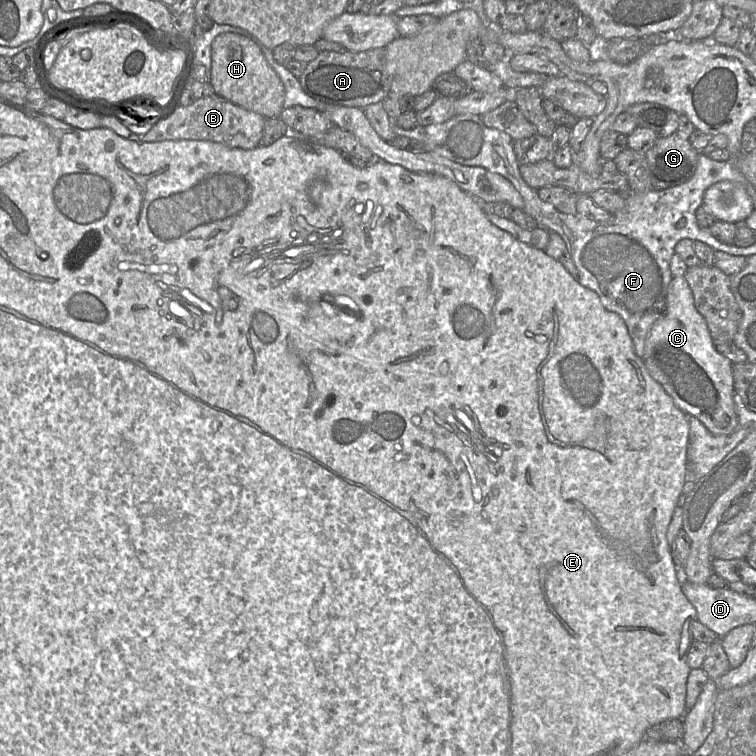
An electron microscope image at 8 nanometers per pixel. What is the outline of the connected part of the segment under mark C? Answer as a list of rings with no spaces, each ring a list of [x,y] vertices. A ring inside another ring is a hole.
[[[676,276],[671,280],[665,311],[649,330],[641,358],[651,377],[687,416],[697,418],[714,435],[729,435],[738,428],[733,363],[717,351],[707,323],[697,311],[693,293],[684,277]]]

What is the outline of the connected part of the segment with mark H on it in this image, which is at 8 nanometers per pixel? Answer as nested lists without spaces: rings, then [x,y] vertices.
[[[225,32],[215,37],[211,46],[211,68],[208,81],[217,95],[248,111],[258,113],[264,118],[277,118],[284,109],[285,89],[281,79],[268,64],[261,49],[243,35]]]

